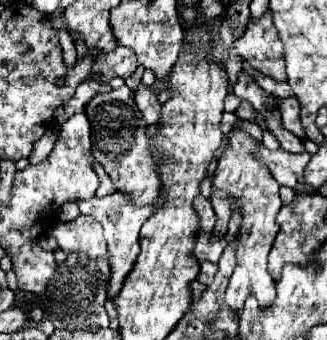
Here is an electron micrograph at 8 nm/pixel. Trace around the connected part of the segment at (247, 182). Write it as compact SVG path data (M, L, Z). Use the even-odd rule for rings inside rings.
M241 130L231 132L227 150L217 164L217 174L213 180L213 194L211 194L211 204L217 214L213 240L227 236L227 226L233 212L241 214L241 226L237 230L237 246L235 246L237 266L231 274L231 280L225 292L225 304L229 304L229 310L237 314L241 312L249 296L255 296L261 308L269 308L269 304L273 304L275 300L275 280L267 272L267 256L273 246L273 236L277 234L275 216L281 208L279 184L275 182L271 172L261 162L257 162L257 158L251 156L255 152L255 146L257 144L249 134Z

